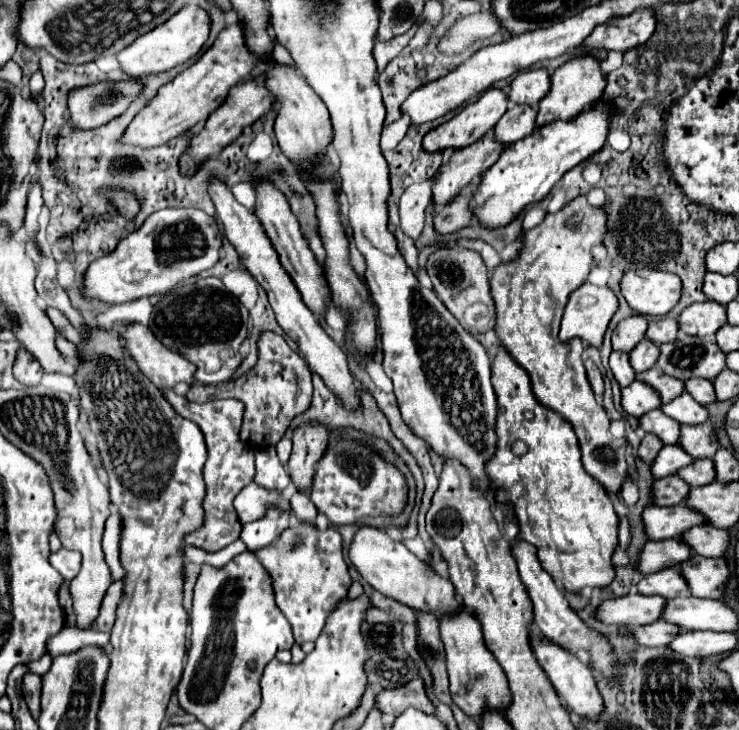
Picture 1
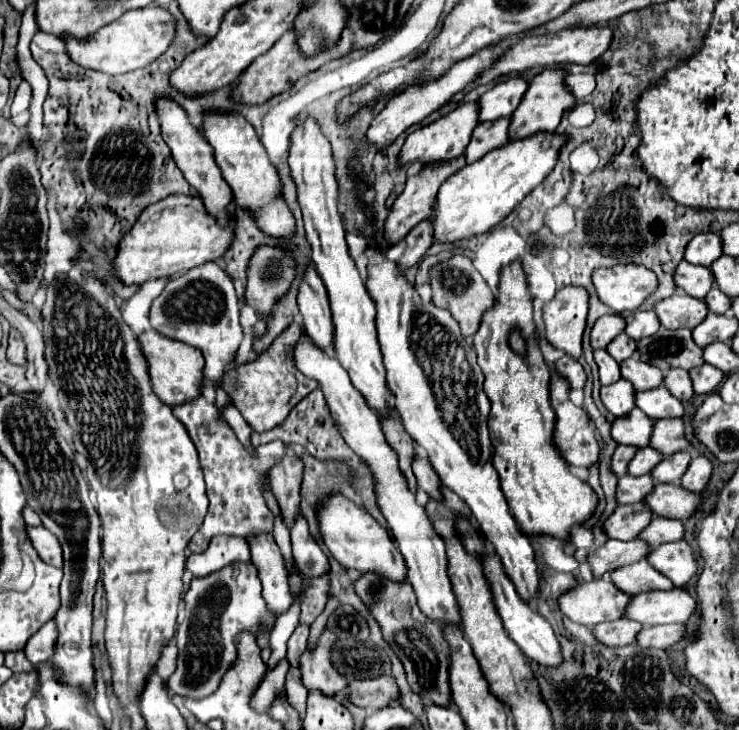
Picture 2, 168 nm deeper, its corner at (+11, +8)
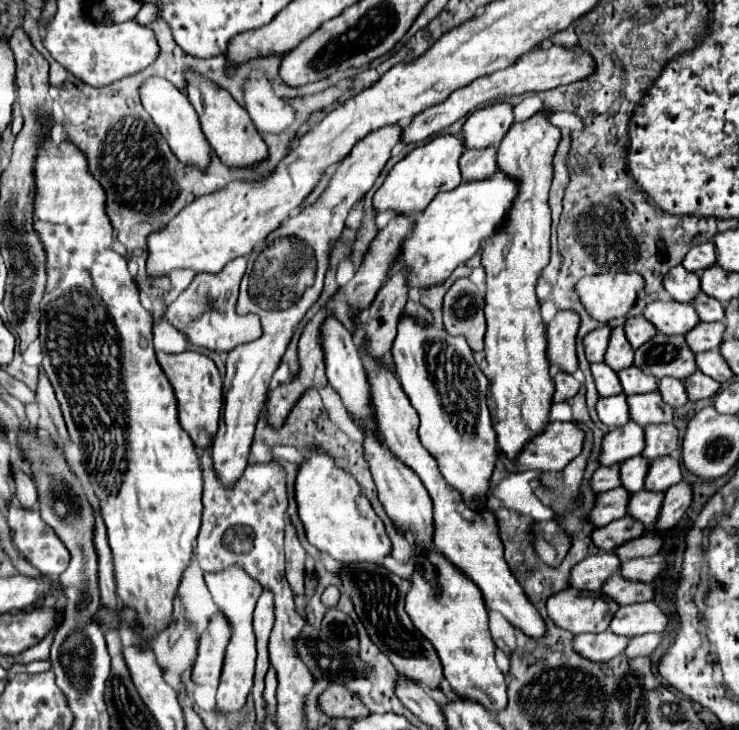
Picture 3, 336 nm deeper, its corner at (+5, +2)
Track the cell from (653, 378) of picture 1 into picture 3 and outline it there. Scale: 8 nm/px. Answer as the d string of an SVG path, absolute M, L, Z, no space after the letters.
M629 366L625 370L617 372L623 392L629 394L645 394L645 392L655 392L657 390L657 378L651 374L645 374L637 366Z

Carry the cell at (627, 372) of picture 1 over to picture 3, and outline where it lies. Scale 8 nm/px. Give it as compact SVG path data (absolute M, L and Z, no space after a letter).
M603 362L591 364L591 374L593 374L599 396L615 396L615 394L623 392L617 374L607 364L603 364Z

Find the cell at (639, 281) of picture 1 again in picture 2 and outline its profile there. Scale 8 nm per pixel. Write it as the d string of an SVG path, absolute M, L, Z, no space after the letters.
M623 264L593 272L599 300L615 312L635 312L649 294L657 290L657 276L645 266Z

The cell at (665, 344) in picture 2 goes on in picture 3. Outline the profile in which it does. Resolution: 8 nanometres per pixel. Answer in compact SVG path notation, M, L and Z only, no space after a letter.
M655 334L651 342L637 348L633 364L643 372L653 374L655 378L671 376L677 380L685 380L697 370L695 354L687 348L683 336L665 334Z

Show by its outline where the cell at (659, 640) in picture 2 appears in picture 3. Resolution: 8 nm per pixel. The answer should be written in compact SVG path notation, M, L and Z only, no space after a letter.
M643 634L643 636L639 636L639 638L631 638L623 654L625 654L627 658L649 656L659 642L661 642L661 634Z

